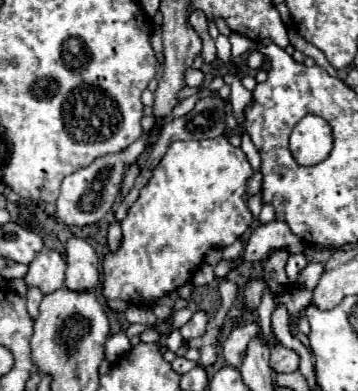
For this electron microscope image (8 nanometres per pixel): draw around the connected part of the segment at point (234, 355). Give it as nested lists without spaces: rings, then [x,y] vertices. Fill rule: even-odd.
[[[249,321],[249,323],[241,325],[241,327],[235,327],[235,329],[231,331],[231,335],[223,341],[223,351],[221,351],[223,359],[225,359],[229,365],[233,365],[233,367],[241,367],[243,357],[245,357],[245,353],[247,353],[247,345],[249,345],[249,341],[255,339],[255,337],[261,339],[267,347],[279,345],[279,341],[277,341],[277,337],[275,337],[273,333],[271,333],[269,337],[263,335],[259,321]]]

